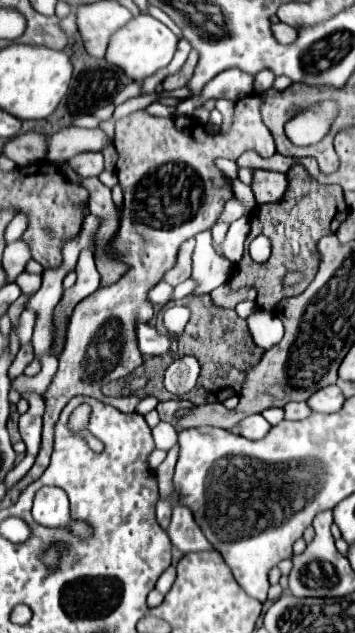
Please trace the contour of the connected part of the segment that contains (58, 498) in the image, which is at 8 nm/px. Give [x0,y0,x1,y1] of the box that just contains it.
[32,486,92,538]

